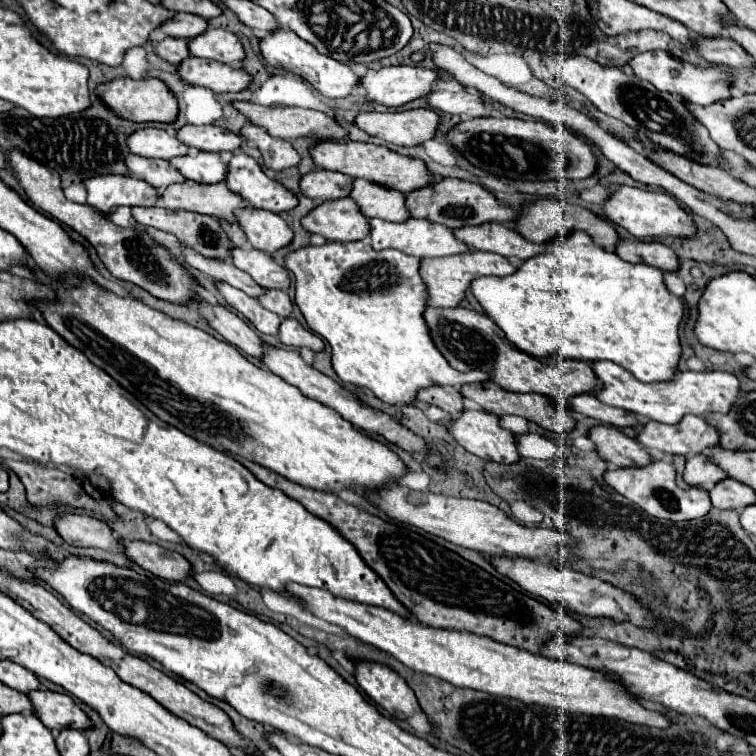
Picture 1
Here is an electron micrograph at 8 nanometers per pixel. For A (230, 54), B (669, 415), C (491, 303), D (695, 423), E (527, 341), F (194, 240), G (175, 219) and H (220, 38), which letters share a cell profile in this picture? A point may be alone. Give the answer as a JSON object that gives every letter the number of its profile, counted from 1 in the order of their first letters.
{"A":1,"B":2,"C":3,"D":4,"E":3,"F":5,"G":5,"H":1}

